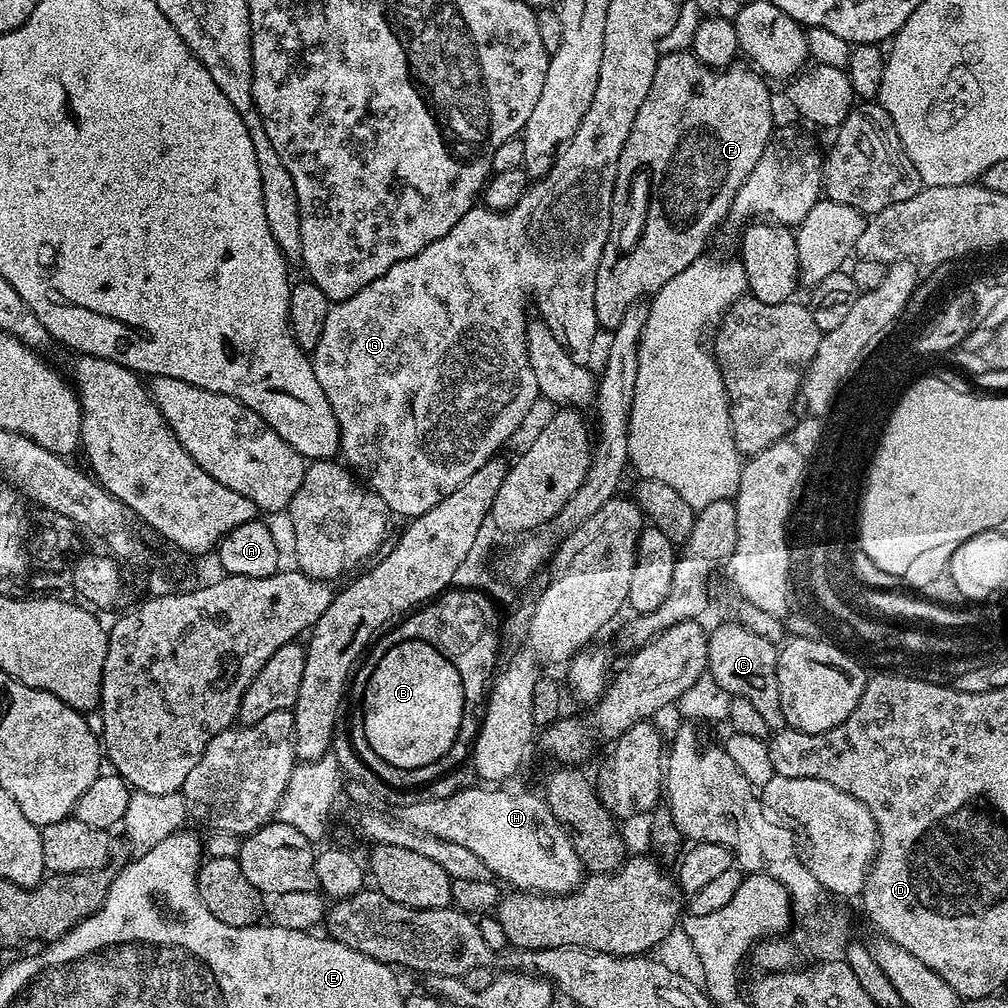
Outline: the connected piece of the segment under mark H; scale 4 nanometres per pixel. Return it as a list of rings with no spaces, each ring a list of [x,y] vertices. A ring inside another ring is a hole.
[[[494,786],[467,788],[451,795],[450,798],[409,804],[406,809],[406,822],[416,832],[424,832],[427,836],[442,838],[443,841],[457,842],[458,846],[472,850],[486,863],[491,875],[501,881],[506,880],[512,884],[511,887],[519,891],[564,895],[579,887],[584,878],[584,867],[577,851],[574,850],[571,833],[558,822],[543,797],[537,793],[518,794]]]

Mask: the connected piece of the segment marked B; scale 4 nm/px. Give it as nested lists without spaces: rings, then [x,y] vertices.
[[[404,644],[404,648],[396,648],[384,664],[380,664],[380,672],[372,679],[372,688],[368,688],[368,732],[366,738],[380,760],[390,762],[390,766],[399,768],[421,768],[440,763],[442,754],[454,746],[456,724],[460,724],[460,680],[456,680],[456,672],[432,652],[432,648],[424,648],[424,644]]]

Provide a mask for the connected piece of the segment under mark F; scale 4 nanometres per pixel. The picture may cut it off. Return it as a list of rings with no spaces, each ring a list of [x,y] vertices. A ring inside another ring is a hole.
[[[691,51],[666,52],[660,57],[654,70],[654,82],[650,82],[650,90],[646,94],[646,102],[638,106],[638,114],[634,118],[634,126],[630,126],[630,138],[626,138],[626,146],[622,146],[622,154],[618,158],[616,181],[612,191],[612,225],[608,231],[608,241],[602,250],[601,261],[598,262],[597,281],[594,287],[594,313],[601,329],[615,330],[622,322],[626,310],[631,304],[651,297],[659,288],[666,286],[674,274],[682,274],[686,266],[690,266],[700,256],[705,255],[704,243],[712,236],[712,231],[721,223],[725,223],[730,206],[746,178],[750,178],[750,170],[758,166],[758,158],[762,158],[762,150],[766,150],[768,141],[774,135],[772,124],[772,96],[768,93],[769,81],[759,71],[748,68],[729,66],[715,74],[707,64],[703,64]]]

